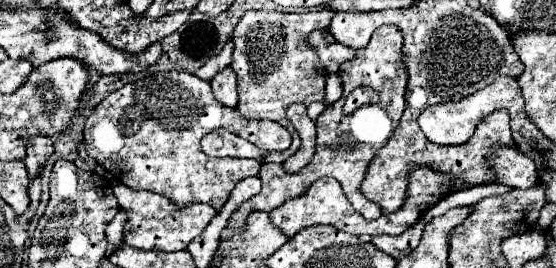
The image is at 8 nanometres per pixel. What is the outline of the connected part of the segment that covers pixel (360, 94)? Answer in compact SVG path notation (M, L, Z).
M360 87L351 92L345 103L345 113L351 113L359 107L379 102L379 94L371 87Z

